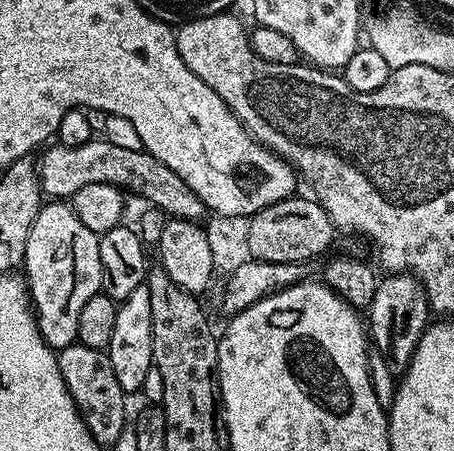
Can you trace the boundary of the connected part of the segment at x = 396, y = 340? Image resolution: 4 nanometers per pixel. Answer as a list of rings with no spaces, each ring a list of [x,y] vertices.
[[[396,273],[385,277],[378,282],[375,299],[367,310],[367,329],[372,346],[379,351],[387,367],[397,377],[409,368],[415,347],[430,324],[431,310],[425,288],[412,274]]]

